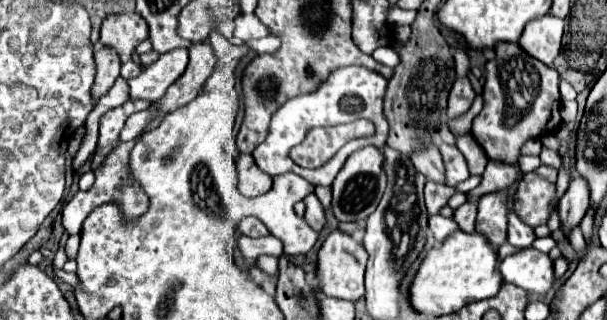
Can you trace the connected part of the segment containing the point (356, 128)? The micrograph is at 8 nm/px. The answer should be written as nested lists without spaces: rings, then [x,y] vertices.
[[[353,121],[349,125],[338,125],[336,129],[311,128],[305,141],[291,149],[291,159],[301,167],[321,167],[327,163],[347,141],[357,137],[369,137],[375,133],[371,121]]]

